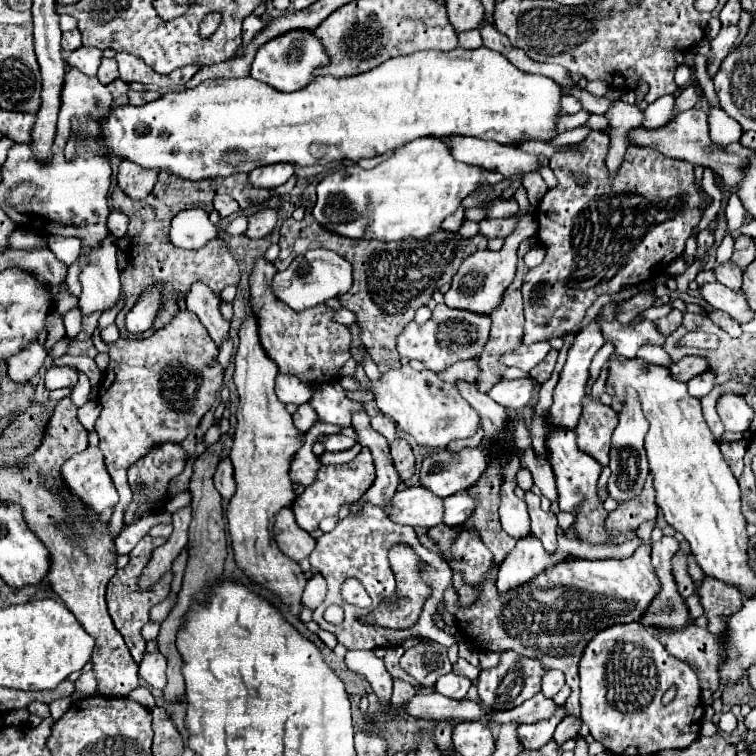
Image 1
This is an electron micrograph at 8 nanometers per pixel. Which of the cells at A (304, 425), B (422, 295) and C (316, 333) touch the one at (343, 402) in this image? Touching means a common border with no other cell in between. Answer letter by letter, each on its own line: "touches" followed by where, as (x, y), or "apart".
A: touches (315, 411)
B: apart
C: touches (327, 381)

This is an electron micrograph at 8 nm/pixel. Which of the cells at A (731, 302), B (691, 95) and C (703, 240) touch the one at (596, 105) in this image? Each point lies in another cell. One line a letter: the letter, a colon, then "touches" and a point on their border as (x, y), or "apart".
A: apart
B: apart
C: apart

